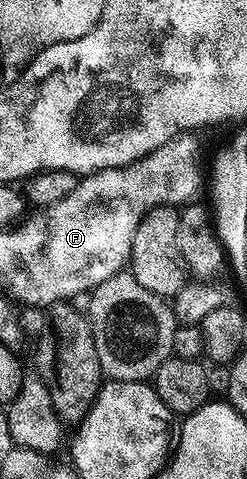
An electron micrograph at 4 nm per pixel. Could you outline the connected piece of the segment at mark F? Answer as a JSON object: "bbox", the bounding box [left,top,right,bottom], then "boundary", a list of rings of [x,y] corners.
{"bbox":[40,132,200,302],"boundary":[[[192,132],[182,133],[128,166],[81,177],[74,192],[66,196],[66,200],[54,204],[56,214],[52,214],[52,238],[48,238],[48,250],[44,250],[44,258],[40,258],[40,282],[48,282],[48,286],[44,286],[48,294],[56,294],[56,301],[63,302],[75,299],[75,294],[87,295],[95,290],[98,284],[129,265],[134,236],[141,220],[152,209],[159,206],[180,208],[195,199],[192,197],[200,190],[200,142],[196,137]]]}

